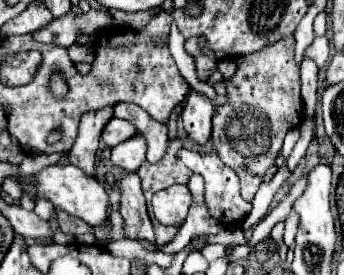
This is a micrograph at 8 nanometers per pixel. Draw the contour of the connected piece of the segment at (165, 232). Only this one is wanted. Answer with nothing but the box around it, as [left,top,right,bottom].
[151,216,177,244]

